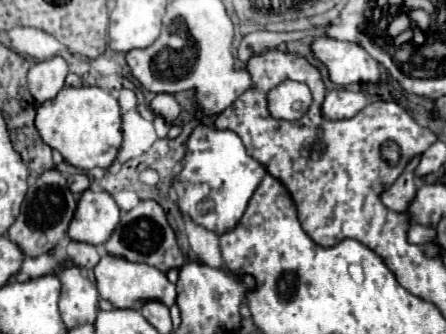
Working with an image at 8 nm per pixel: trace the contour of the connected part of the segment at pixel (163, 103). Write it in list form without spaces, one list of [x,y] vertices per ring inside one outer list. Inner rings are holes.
[[[156,94],[156,98],[150,102],[150,108],[156,116],[160,116],[168,126],[174,124],[174,120],[180,114],[180,104],[172,94]]]

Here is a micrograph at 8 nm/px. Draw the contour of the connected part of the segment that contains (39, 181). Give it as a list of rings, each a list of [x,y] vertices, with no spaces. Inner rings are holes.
[[[46,170],[36,178],[36,184],[30,186],[22,202],[20,216],[8,230],[8,238],[14,240],[18,248],[22,248],[24,256],[40,256],[50,248],[54,248],[66,236],[74,208],[76,208],[76,198],[68,190],[66,178],[58,170]]]

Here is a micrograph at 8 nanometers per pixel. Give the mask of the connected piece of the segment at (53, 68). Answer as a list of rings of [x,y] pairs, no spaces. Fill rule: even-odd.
[[[60,56],[38,62],[28,72],[28,90],[38,104],[44,104],[64,88],[66,74],[68,74],[68,64]]]

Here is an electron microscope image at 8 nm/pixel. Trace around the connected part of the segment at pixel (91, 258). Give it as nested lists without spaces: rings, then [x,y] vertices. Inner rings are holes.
[[[70,242],[68,244],[68,258],[78,264],[80,268],[86,268],[86,270],[92,270],[98,260],[100,260],[100,254],[98,254],[98,248],[92,246],[92,244],[84,244],[84,242]]]

